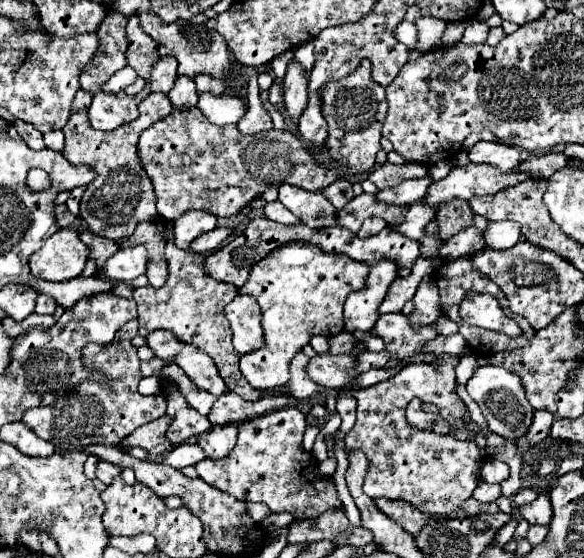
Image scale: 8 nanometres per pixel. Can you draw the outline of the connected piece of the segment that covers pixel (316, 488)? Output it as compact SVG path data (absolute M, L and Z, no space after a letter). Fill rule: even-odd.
M295 406L245 420L239 424L237 446L223 458L201 460L195 470L201 480L221 492L245 502L263 502L275 514L289 512L293 518L315 518L327 510L343 510L333 478L318 474L313 456L303 448L303 432L305 414Z

